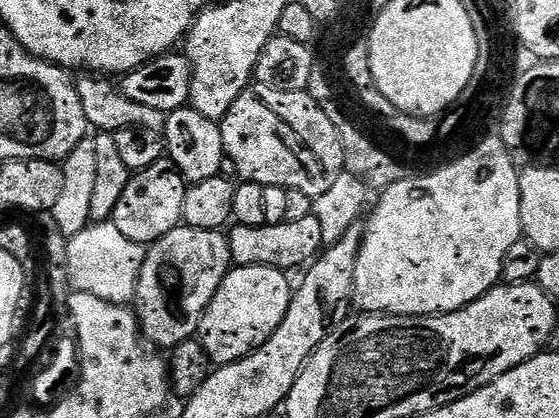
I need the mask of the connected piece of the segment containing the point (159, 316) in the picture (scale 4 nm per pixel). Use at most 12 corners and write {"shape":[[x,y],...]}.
{"shape":[[182,224],[147,249],[133,302],[170,351],[232,268],[226,232]]}

